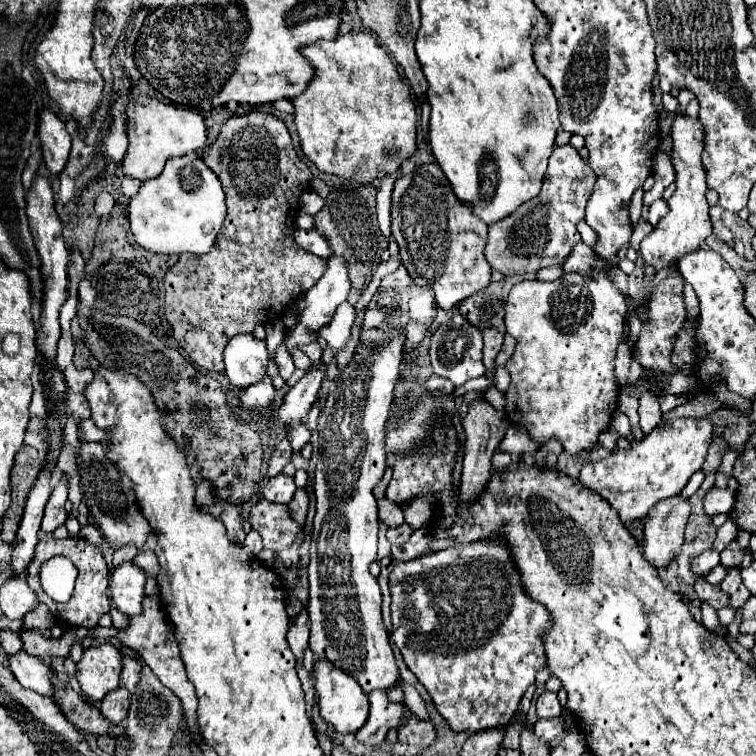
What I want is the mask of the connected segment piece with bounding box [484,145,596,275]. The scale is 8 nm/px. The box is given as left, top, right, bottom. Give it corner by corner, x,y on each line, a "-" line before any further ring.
570,145
556,147
550,155
550,163
548,163
548,171
544,175
544,185
542,185
540,195
534,197
532,201
522,203
506,219
490,225
488,241
484,247
484,257
492,265
492,269
500,271
502,275
532,275
542,267
564,263
566,257
570,255
572,247
580,241
580,233
576,229
576,223
580,219
584,219
584,207
592,195
594,181
596,181
594,171
590,169
590,165
584,159
580,159
580,155
574,147
570,147

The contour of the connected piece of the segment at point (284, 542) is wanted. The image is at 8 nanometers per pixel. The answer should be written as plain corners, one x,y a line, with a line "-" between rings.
260,499
250,511
252,529
258,529
264,549
274,553
290,547
300,533
300,527
290,519
286,505
276,505

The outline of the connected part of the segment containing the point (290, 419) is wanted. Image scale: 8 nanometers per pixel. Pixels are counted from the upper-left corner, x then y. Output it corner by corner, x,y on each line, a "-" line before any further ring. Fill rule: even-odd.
312,367
312,369
308,369
306,375
288,391
288,395
284,397
284,403
282,403
280,411
278,411
278,419
280,419
284,425
296,425
296,423
300,423
300,421
308,415
312,403
314,403
316,397
318,397
318,391
320,391
320,385
322,385
324,377
326,377
324,371

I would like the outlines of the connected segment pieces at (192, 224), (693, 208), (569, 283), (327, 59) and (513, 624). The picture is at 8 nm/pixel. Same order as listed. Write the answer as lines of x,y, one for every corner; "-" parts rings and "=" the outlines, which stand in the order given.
196,153
166,161
164,171
142,183
138,193
128,203
130,231
136,243
150,253
204,255
212,249
224,217
226,203
222,185
214,171
=
676,113
670,137
672,137
672,165
676,169
676,191
668,199
668,213
658,221
654,231
644,237
640,245
640,253
644,263
652,265
656,271
668,269
670,261
678,261
686,253
692,253
704,243
706,237
712,235
712,223
708,217
708,201
706,201
706,171
702,167
702,149
704,149
702,123
684,113
=
600,271
600,277
566,273
558,281
526,279
512,287
504,321
516,339
514,355
506,363
512,375
506,411
524,423
538,443
556,437
570,455
590,449
618,407
614,359
626,321
624,295
606,271
=
350,31
338,35
332,41
316,41
300,49
314,67
314,77
306,91
292,99
294,123
298,129
304,155
324,173
354,179
358,183
370,183
376,177
384,177
398,169
398,165
412,157
416,151
416,105
410,95
410,87
402,83
394,61
376,43
376,39
364,31
=
486,539
486,541
456,545
456,547
444,549
444,551
436,551
436,553
426,553
426,555
412,559
412,561
396,563
396,567
392,569
392,573
388,577
388,583
390,583
390,595
392,595
392,623
396,627
396,641
394,643
400,649
408,669
428,689
438,713
450,723
450,727
454,731
476,733
476,731
484,731
490,727
506,727
514,719
514,713
518,709
518,703
520,703
524,691
534,683
536,671
546,667
544,641
540,635
550,629
550,613
546,611
544,605
526,597
526,591
522,589
520,579
518,579
518,569
514,567
514,561
512,561
512,555
510,555
506,543
502,539

